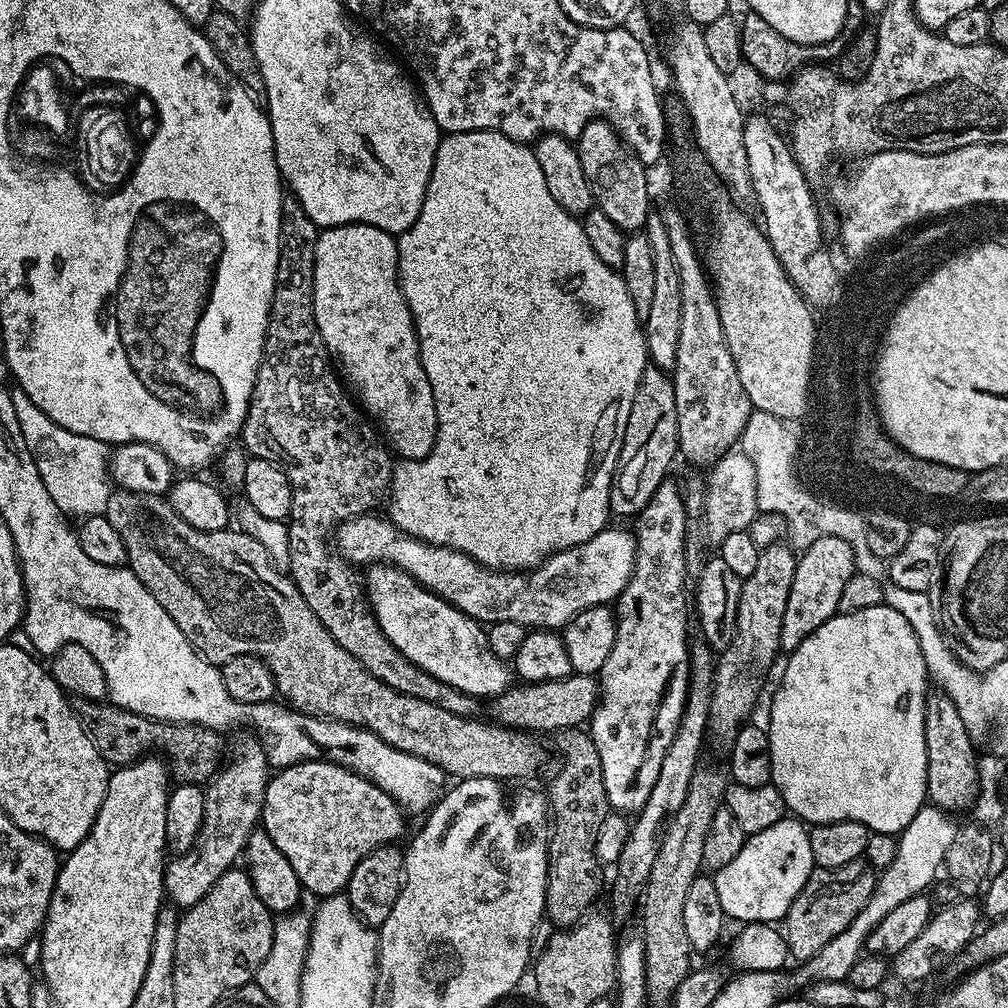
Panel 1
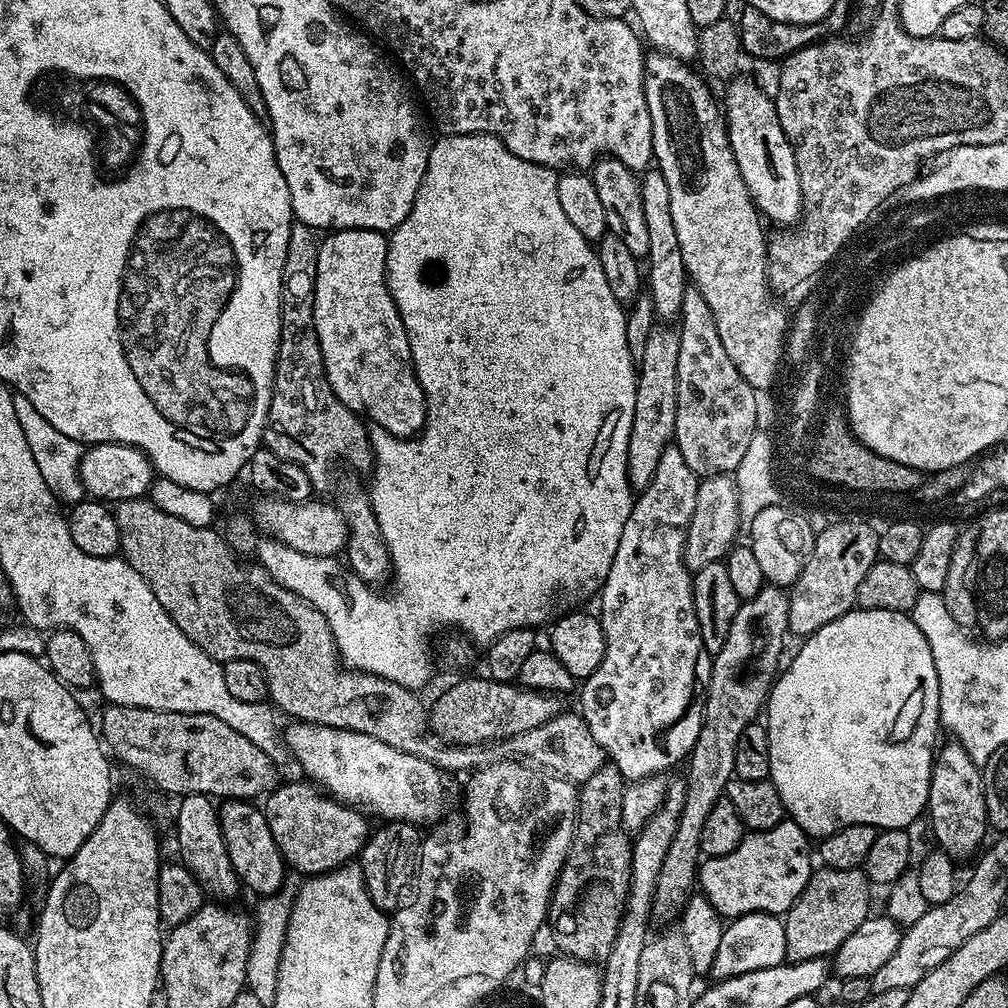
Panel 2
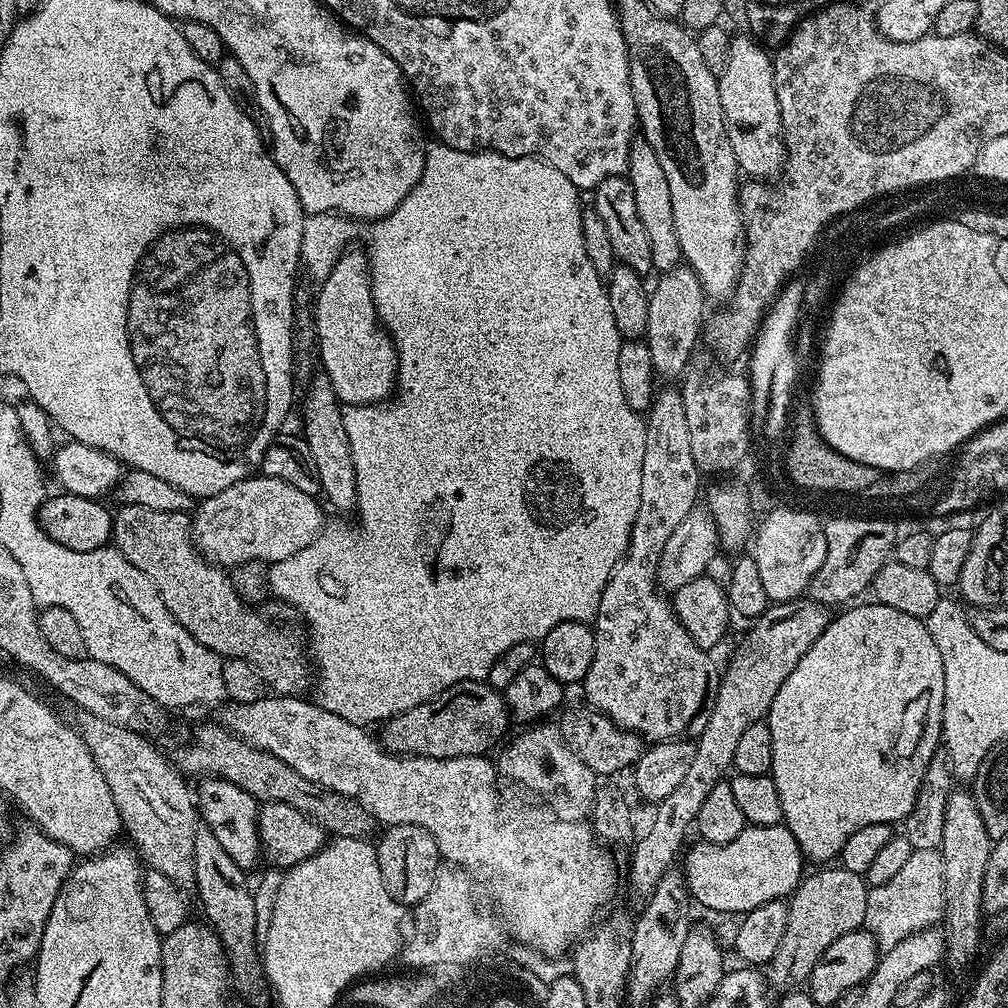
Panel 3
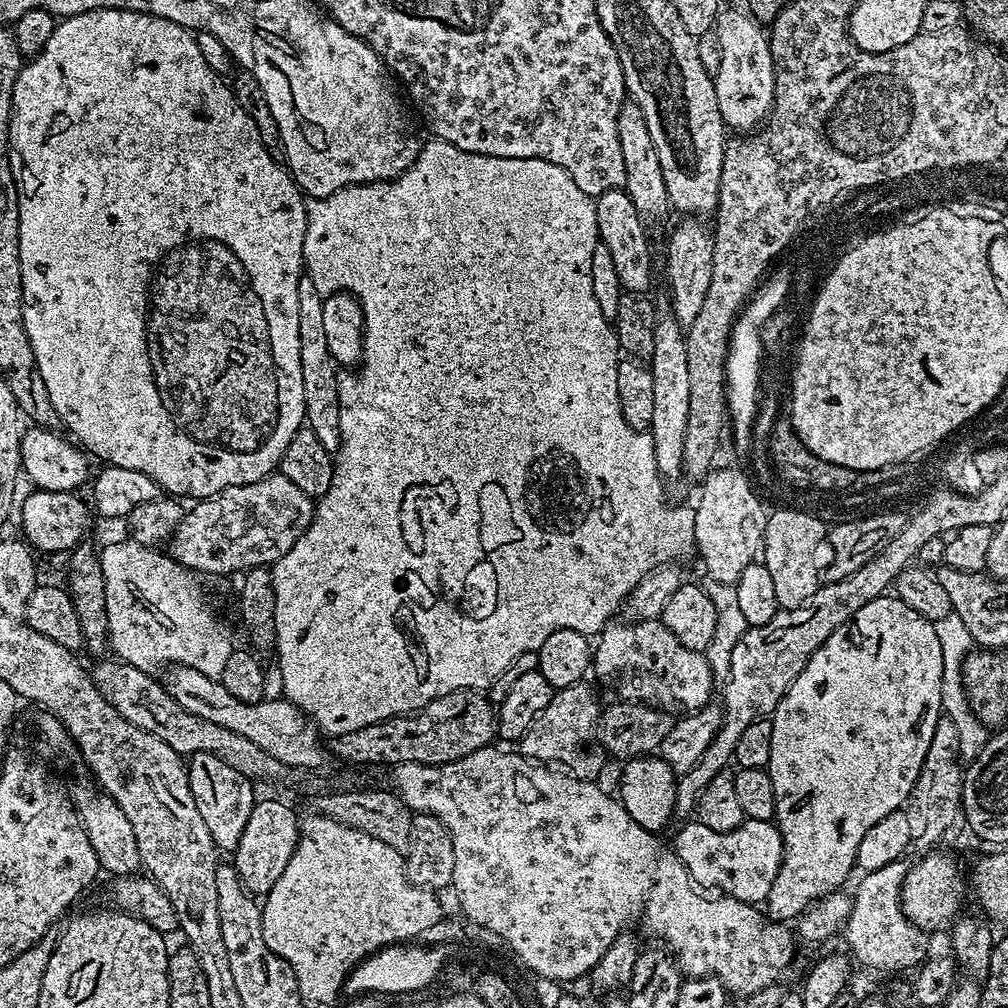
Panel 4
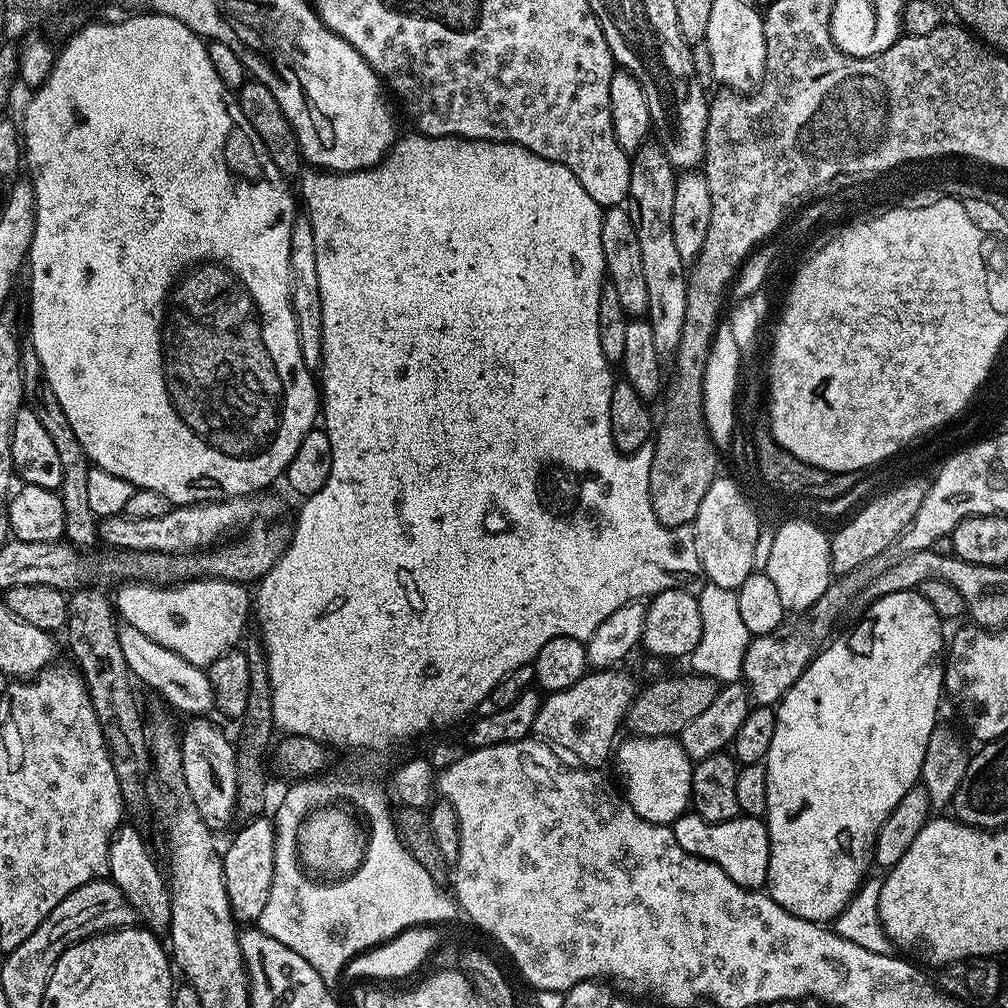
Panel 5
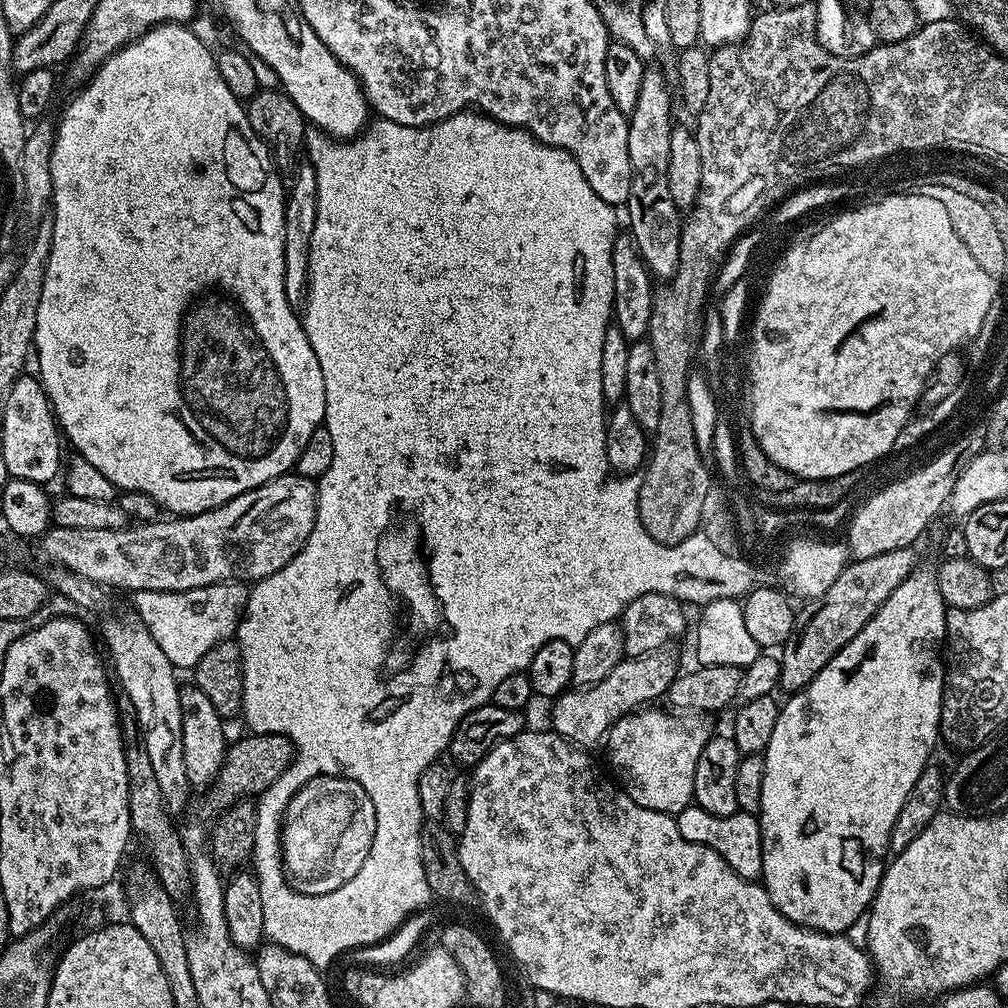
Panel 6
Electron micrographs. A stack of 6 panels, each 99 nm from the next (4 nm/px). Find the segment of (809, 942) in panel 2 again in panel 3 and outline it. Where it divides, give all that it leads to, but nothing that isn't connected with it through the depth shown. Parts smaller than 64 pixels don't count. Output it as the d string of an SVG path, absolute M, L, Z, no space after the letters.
M839 866L821 868L824 869L821 872L814 873L813 876L811 874L805 875L787 901L788 913L786 914L784 933L776 944L774 958L768 961L762 972L769 989L773 993L783 994L807 985L808 976L814 970L814 966L818 966L818 958L822 958L822 954L826 954L830 942L834 942L834 938L842 938L842 934L850 934L865 927L866 900L870 889L865 877Z

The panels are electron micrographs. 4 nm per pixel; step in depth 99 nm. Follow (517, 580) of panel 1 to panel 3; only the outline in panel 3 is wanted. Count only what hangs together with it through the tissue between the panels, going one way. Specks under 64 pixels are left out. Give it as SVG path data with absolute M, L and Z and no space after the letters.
M253 474L195 505L192 539L204 559L228 570L251 560L285 560L298 550L306 550L318 538L326 523L319 503L316 496L302 494L290 482Z

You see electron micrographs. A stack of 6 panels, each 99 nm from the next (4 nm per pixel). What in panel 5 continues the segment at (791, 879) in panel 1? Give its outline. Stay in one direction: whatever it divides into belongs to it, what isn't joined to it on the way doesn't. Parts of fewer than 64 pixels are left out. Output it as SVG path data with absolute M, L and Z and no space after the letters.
M685 814L679 816L670 827L682 850L686 850L691 856L714 862L722 870L726 870L726 874L730 874L730 878L734 878L738 886L760 890L767 885L770 838L767 823L761 817L741 814L732 820L712 824L701 816Z

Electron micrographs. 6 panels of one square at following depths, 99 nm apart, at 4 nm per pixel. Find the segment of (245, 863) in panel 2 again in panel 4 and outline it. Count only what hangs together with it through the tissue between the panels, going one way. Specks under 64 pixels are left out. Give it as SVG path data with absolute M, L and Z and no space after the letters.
M205 752L194 753L186 767L190 794L194 794L194 806L198 806L198 814L202 814L202 822L206 822L206 830L210 830L211 840L221 851L235 851L238 838L242 838L242 830L246 830L250 810L258 799L257 793L252 793L253 781L238 774L234 766L226 766L222 758L214 758L214 754Z

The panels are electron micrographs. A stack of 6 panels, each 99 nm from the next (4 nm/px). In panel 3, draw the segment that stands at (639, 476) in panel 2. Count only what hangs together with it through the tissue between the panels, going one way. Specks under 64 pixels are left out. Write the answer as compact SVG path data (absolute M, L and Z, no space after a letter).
M687 266L671 268L659 279L656 285L651 285L648 293L650 314L646 314L646 343L650 350L653 373L660 378L665 376L668 379L665 381L672 382L675 376L680 378L685 375L684 363L691 358L696 348L696 339L701 339L706 324L706 297L700 279Z

